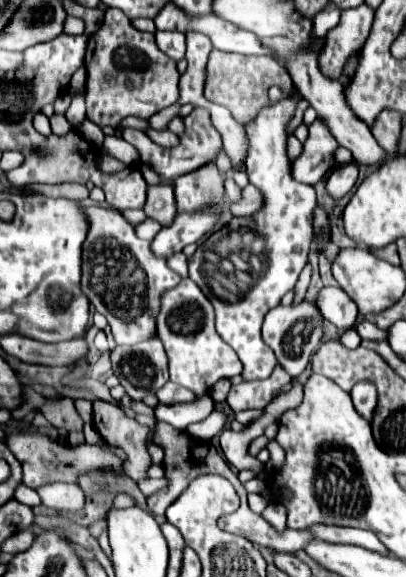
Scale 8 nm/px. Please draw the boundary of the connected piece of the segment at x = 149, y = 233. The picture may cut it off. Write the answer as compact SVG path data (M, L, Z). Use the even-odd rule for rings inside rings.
M149 218L135 226L135 234L137 234L139 238L143 238L143 240L153 240L159 230L161 230L161 226L159 226L159 224L153 224L153 220L149 220Z

